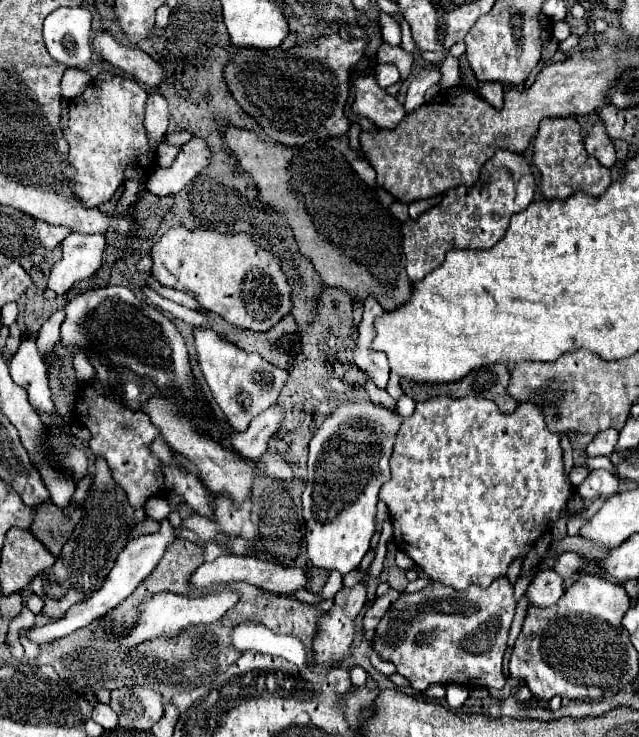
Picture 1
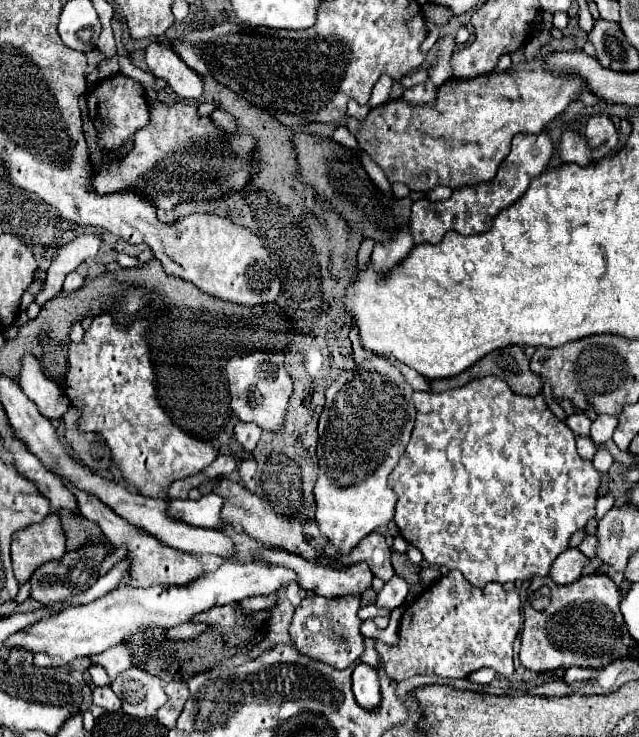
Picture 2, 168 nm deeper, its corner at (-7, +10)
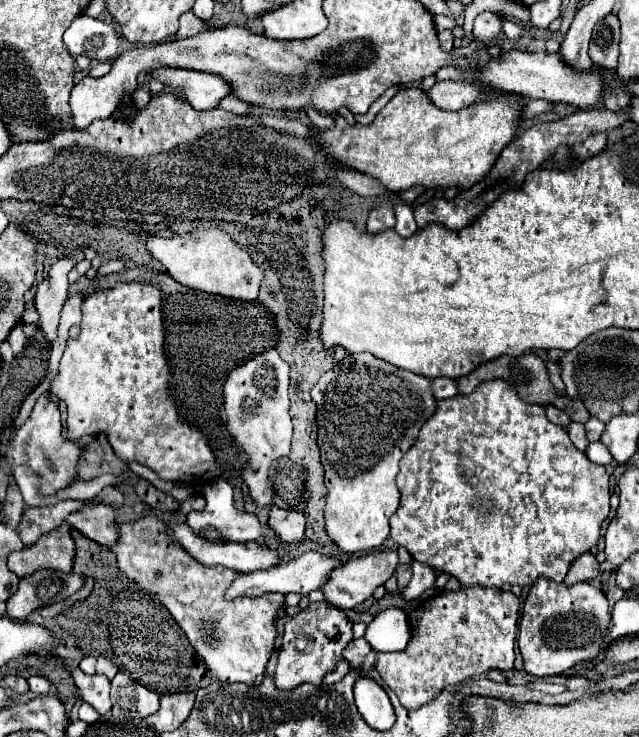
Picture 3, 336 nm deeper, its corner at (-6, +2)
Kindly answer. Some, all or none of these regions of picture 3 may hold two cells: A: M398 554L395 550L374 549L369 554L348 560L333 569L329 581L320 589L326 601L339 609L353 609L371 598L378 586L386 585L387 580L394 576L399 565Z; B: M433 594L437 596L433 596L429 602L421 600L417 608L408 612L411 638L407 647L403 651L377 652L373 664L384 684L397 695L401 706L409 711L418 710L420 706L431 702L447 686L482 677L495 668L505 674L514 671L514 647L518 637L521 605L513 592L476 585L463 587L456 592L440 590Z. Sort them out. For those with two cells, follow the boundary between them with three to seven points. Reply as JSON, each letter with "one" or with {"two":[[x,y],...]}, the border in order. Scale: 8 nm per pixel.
{"A":"one","B":"one"}

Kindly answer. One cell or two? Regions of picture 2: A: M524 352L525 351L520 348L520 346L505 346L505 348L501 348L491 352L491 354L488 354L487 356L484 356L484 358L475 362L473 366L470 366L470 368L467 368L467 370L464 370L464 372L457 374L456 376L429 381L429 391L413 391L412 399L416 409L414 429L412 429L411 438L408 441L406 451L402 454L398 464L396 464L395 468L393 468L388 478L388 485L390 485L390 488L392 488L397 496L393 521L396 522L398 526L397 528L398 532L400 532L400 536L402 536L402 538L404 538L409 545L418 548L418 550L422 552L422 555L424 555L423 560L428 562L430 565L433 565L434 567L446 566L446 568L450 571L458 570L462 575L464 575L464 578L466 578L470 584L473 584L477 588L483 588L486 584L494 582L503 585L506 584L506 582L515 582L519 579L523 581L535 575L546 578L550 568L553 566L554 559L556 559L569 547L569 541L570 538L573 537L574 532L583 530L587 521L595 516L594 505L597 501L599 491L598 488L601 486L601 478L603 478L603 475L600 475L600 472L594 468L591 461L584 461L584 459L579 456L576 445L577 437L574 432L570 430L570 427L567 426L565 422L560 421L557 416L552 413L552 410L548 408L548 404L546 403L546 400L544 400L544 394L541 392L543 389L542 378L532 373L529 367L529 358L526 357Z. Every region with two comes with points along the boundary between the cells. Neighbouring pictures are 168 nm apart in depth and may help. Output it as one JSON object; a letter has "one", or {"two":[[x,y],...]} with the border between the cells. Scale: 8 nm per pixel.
{"A":{"two":[[429,391],[444,391],[478,377],[494,375],[515,393],[533,395],[540,392]]}}

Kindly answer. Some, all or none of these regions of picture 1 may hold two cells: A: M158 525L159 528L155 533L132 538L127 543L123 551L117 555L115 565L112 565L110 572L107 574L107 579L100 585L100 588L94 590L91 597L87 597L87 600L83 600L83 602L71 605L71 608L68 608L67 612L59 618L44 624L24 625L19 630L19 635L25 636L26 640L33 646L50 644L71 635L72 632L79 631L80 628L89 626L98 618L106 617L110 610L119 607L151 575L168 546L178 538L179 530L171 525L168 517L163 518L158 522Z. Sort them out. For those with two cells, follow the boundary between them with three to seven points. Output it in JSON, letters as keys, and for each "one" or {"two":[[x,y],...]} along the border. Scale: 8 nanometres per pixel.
{"A":"one"}

